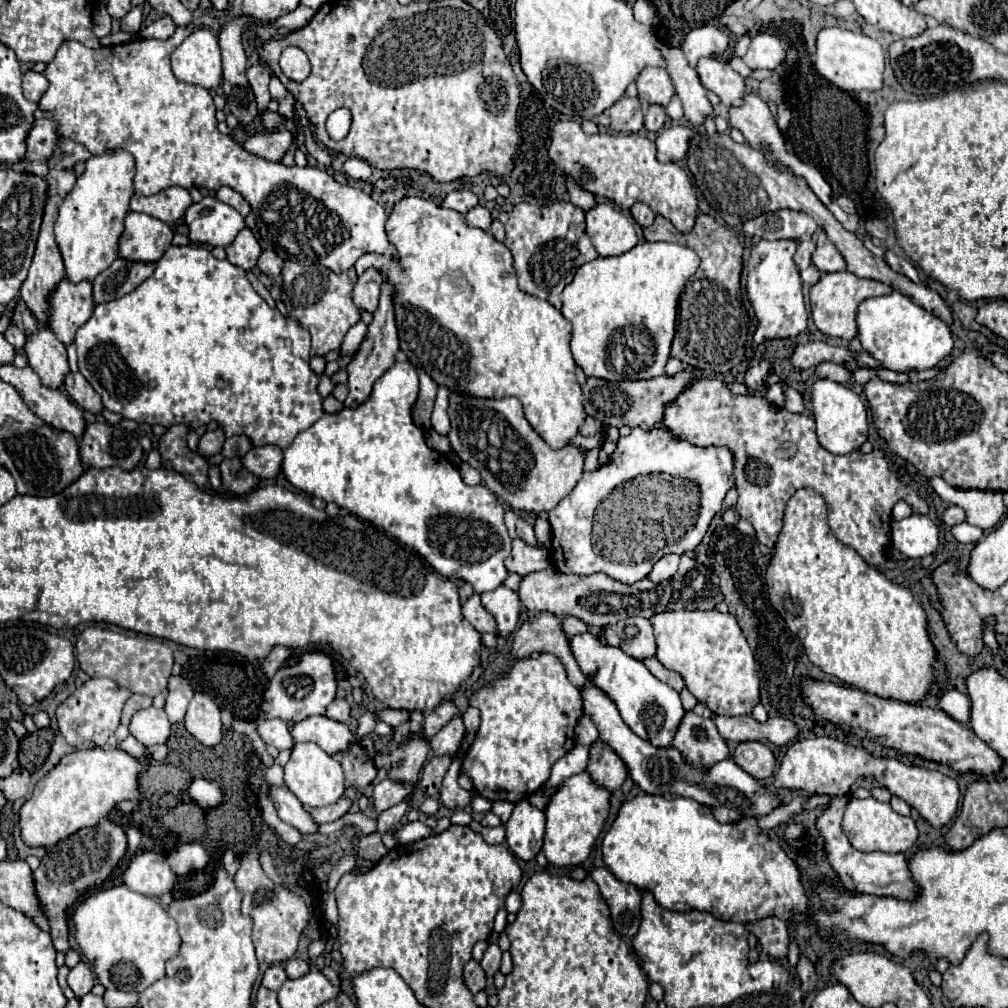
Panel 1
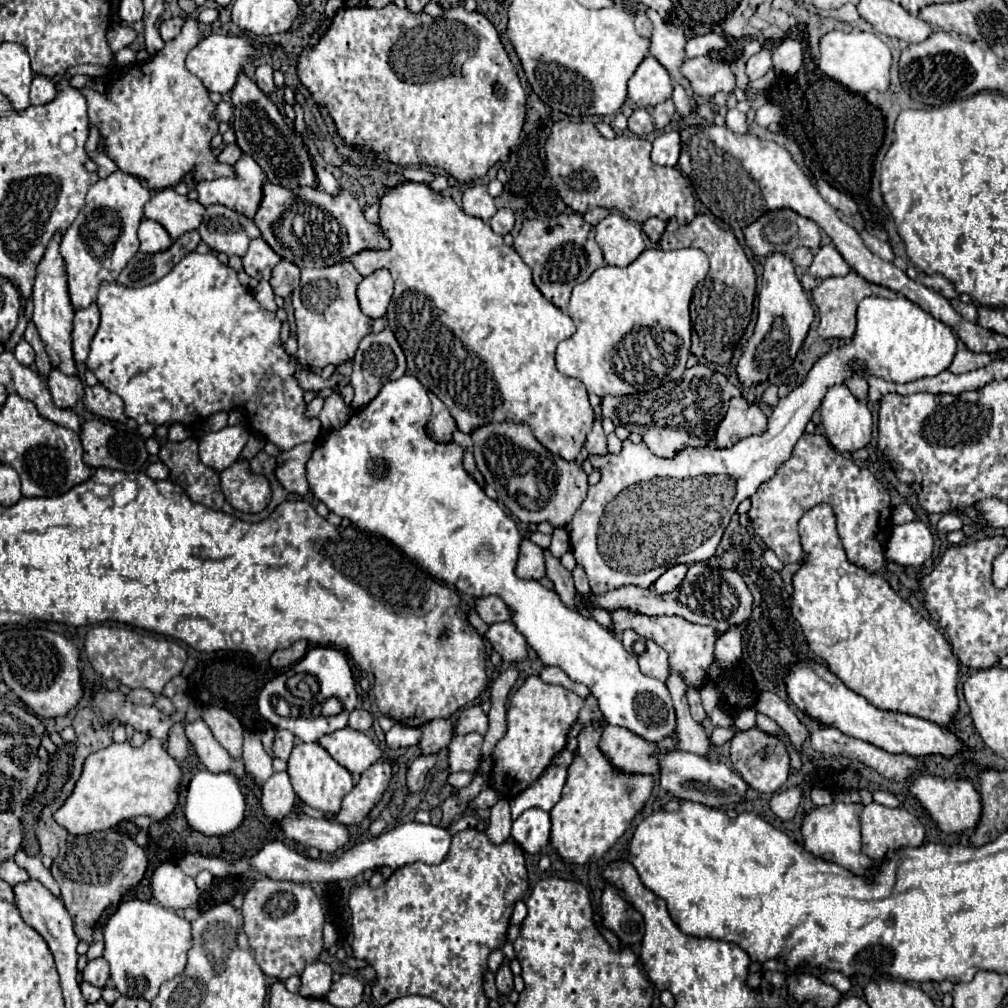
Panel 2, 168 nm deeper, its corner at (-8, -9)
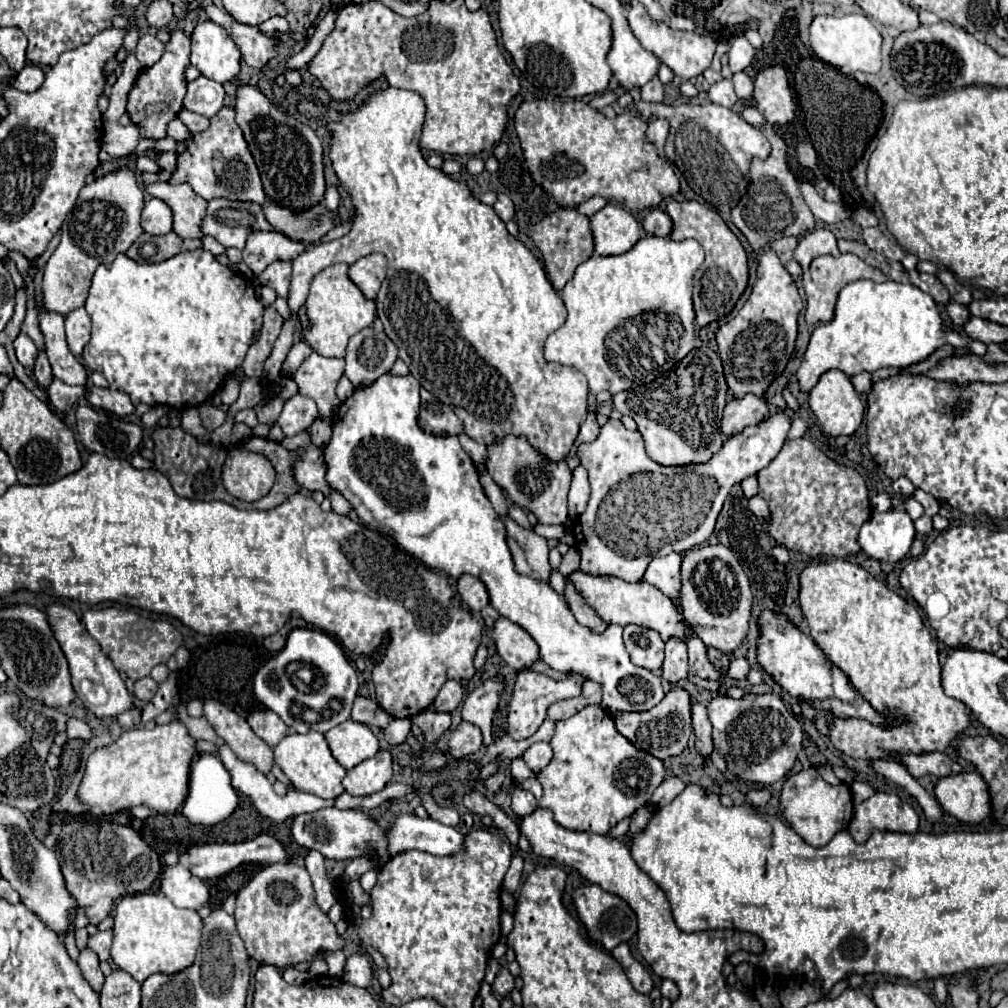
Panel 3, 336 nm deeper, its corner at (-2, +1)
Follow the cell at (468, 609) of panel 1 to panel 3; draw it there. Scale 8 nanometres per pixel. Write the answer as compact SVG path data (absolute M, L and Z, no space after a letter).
M502 616L492 626L492 640L498 648L500 658L514 670L526 668L538 660L538 646L530 634Z

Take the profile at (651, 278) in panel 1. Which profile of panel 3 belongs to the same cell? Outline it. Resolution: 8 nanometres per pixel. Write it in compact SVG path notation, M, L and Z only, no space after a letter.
M646 236L620 256L592 256L576 268L574 278L564 286L562 300L568 318L562 328L546 340L546 360L574 366L588 378L590 392L608 390L610 394L636 388L656 380L666 362L680 362L694 342L692 276L704 262L704 250L696 240L674 242L668 238Z

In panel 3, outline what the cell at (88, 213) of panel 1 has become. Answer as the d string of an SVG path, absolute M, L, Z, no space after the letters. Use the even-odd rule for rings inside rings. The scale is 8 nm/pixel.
M126 166L114 168L112 172L96 178L94 182L90 182L90 184L86 184L82 188L82 192L80 192L80 196L76 200L76 208L74 208L76 212L72 210L64 218L60 244L58 244L58 248L54 250L54 254L50 256L50 260L46 262L46 266L42 270L42 276L44 276L42 278L42 296L44 296L46 310L52 310L52 312L58 312L58 314L66 316L66 314L70 314L70 310L76 310L78 306L84 306L90 284L92 284L94 270L100 264L110 268L114 258L118 254L126 252L132 246L132 242L142 234L142 228L140 228L140 212L142 212L142 208L144 208L144 192L142 192L142 188L138 184L136 174ZM84 234L92 236L92 244L84 240Z

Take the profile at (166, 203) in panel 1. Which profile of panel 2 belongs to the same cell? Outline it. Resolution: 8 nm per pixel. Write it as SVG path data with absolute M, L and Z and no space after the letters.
M164 188L156 192L144 208L144 216L160 222L172 240L178 240L184 232L198 230L204 206L198 200L190 200L188 196L180 196L174 188Z

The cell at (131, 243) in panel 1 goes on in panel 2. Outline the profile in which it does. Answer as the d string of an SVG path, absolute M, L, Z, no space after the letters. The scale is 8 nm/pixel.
M144 218L140 228L138 228L138 238L140 238L140 252L162 252L172 246L172 238L168 236L166 228L154 220Z

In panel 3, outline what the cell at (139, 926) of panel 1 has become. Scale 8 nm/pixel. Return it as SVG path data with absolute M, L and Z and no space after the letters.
M142 892L124 896L114 908L114 942L110 950L112 964L144 982L150 974L176 974L194 962L200 948L202 918L194 910L176 908L162 892Z

